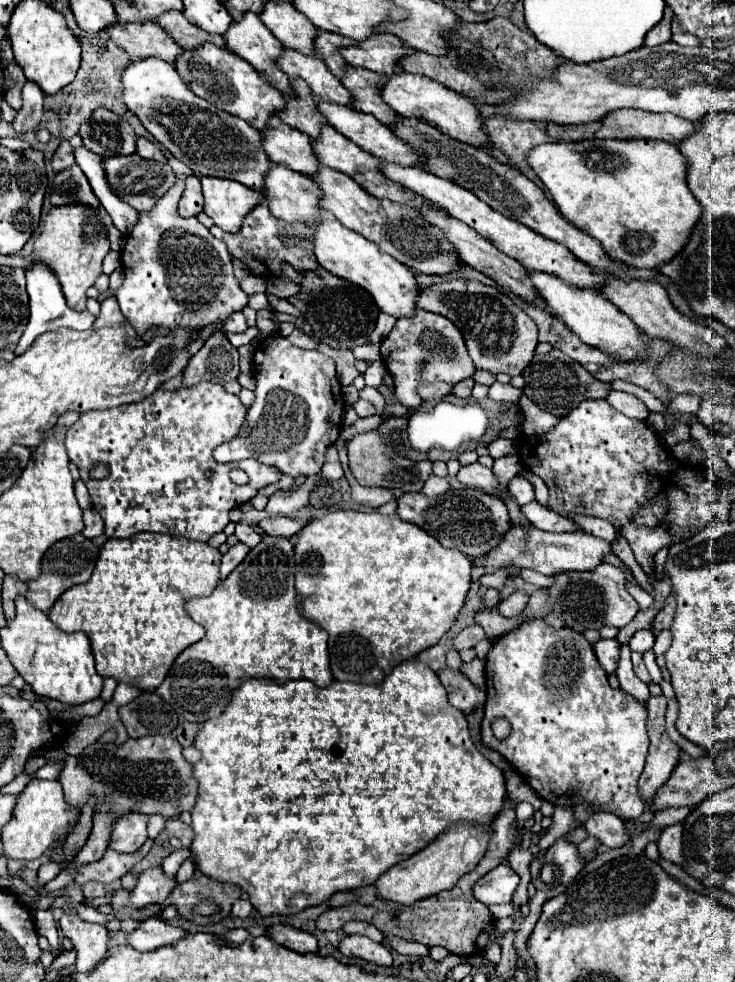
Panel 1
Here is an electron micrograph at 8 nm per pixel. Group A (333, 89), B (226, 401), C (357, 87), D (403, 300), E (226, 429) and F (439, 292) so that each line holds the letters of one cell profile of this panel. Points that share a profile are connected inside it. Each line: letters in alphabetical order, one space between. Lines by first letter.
A
B E
C
D
F

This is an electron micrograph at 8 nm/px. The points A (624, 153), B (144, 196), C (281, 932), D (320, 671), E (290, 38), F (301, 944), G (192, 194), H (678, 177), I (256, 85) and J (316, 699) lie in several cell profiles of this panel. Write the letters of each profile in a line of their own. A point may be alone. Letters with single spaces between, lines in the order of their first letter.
A H
B
C F
D
E
G
I
J

